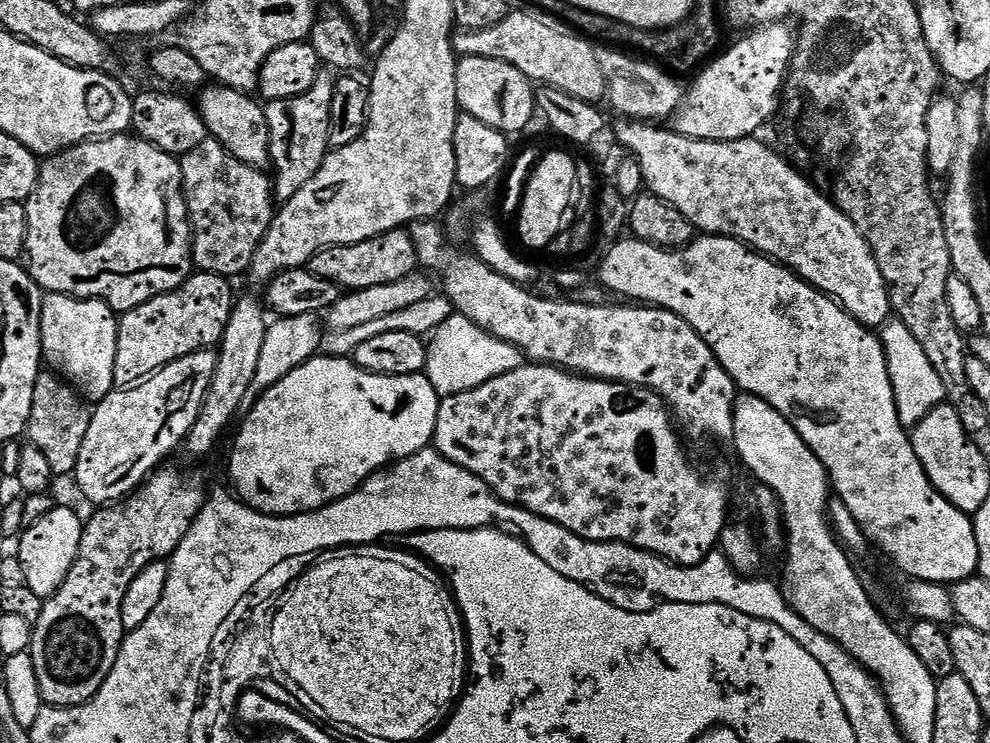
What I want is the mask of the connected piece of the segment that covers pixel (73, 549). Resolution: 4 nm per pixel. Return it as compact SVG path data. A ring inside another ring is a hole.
M56 506L50 514L46 514L46 518L42 518L42 522L24 528L18 540L18 555L22 570L26 570L26 584L30 590L34 590L34 594L47 598L60 589L62 582L66 582L66 574L70 574L78 558L84 525L82 516L80 520L74 509Z

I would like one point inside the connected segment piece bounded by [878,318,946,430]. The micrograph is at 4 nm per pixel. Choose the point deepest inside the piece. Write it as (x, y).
(917, 389)

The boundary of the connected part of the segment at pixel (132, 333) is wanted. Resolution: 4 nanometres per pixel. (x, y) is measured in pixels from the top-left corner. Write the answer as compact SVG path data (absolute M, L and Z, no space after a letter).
M197 271L180 288L123 313L118 320L118 346L114 354L116 388L131 388L160 368L186 354L212 350L219 345L230 322L234 295L227 279Z

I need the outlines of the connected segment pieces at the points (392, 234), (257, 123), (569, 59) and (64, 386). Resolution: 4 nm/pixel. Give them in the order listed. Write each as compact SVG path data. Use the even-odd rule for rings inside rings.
M395 228L381 236L370 238L357 244L339 244L333 248L324 248L312 259L310 271L326 282L334 282L341 290L357 292L370 286L386 286L417 271L418 261L411 231Z
M223 86L205 87L199 96L200 116L206 122L209 137L220 143L234 158L252 165L253 168L263 169L270 160L270 130L261 101L247 92Z
M512 10L509 11L506 18L502 18L502 22L484 28L482 31L457 31L452 38L452 48L457 57L494 58L498 62L506 62L510 66L514 66L514 70L522 70L522 74L526 74L526 78L537 85L556 88L582 102L599 105L608 95L608 83L602 74L602 66L598 66L596 48L575 31L565 30L563 27L560 27L561 29L555 28L554 25L547 24L543 20L543 18L545 19L543 15L537 14L535 11L532 12Z
M41 371L34 386L34 406L30 410L26 436L30 443L50 462L53 477L71 477L78 466L78 454L82 454L82 442L86 430L90 430L92 408L83 396L67 380L51 371Z

